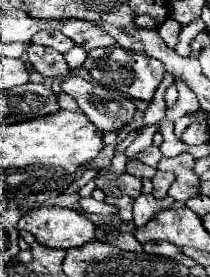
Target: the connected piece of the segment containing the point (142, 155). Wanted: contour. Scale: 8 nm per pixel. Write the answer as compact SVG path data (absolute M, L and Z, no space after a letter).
M149 146L145 152L139 152L137 154L137 160L141 160L143 164L149 164L149 166L157 164L159 158L161 158L161 150L157 146Z

